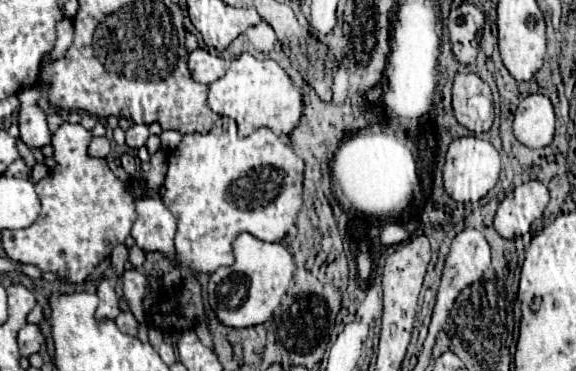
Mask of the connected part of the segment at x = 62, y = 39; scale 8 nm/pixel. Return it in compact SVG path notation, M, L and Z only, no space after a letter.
M63 18L59 24L57 24L57 42L55 42L55 48L51 50L49 58L51 60L61 60L67 52L67 48L71 46L73 42L73 22L69 18Z

